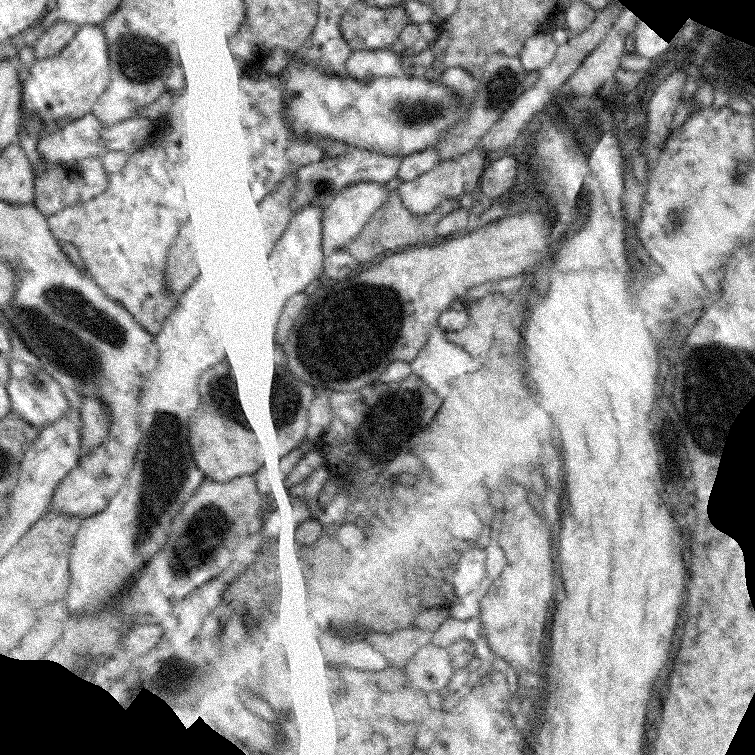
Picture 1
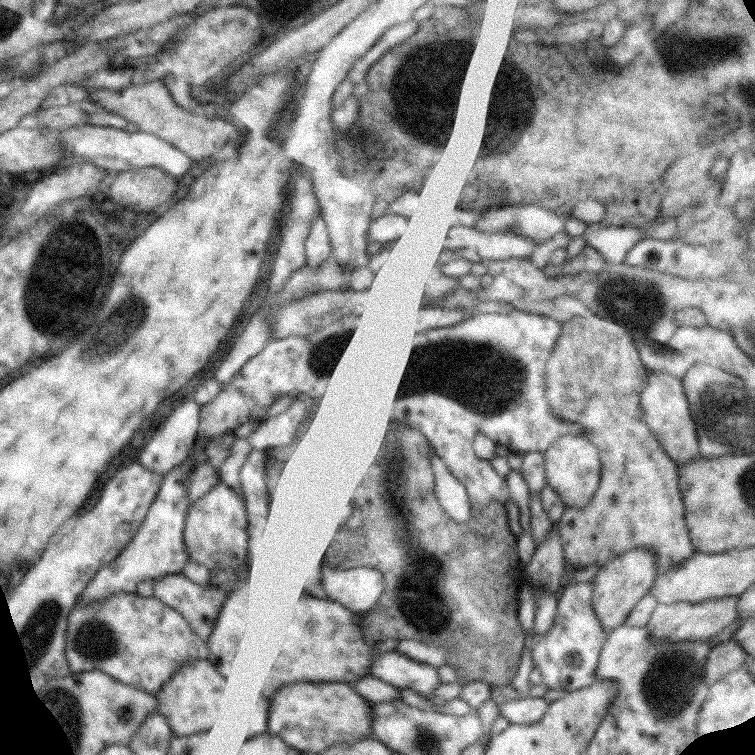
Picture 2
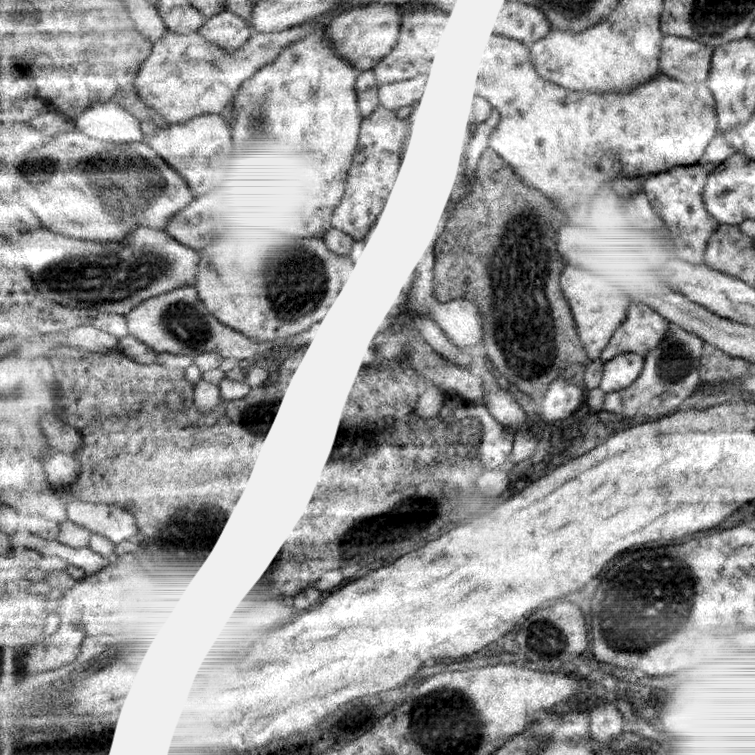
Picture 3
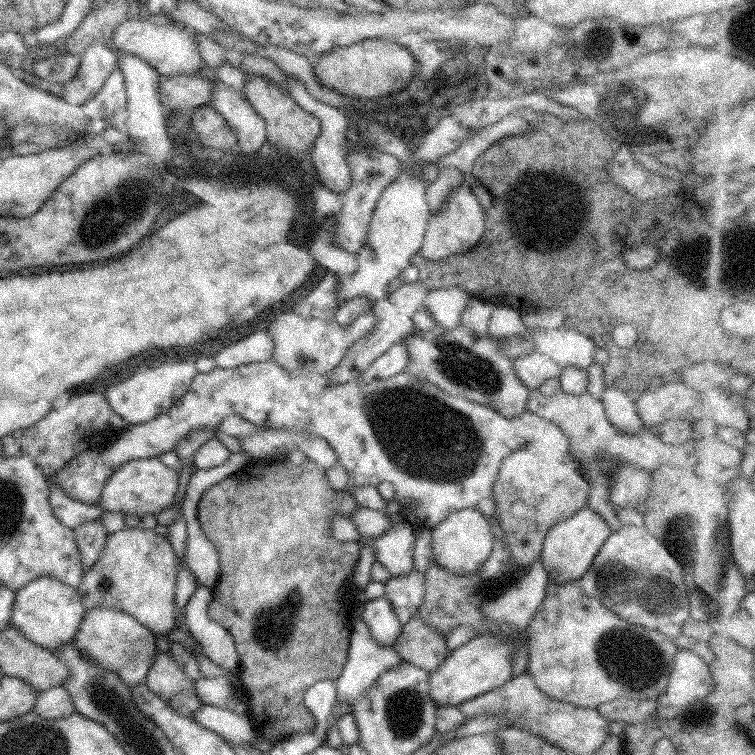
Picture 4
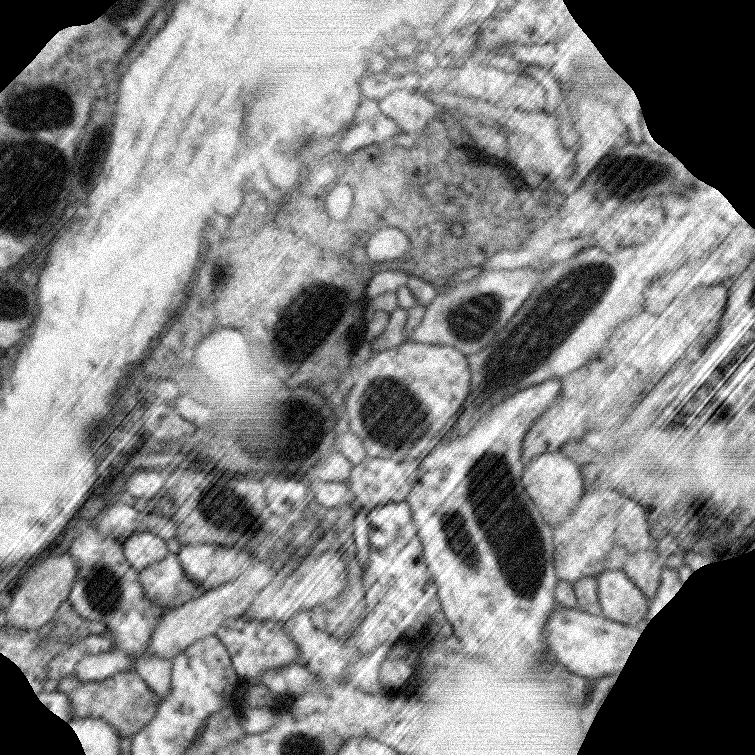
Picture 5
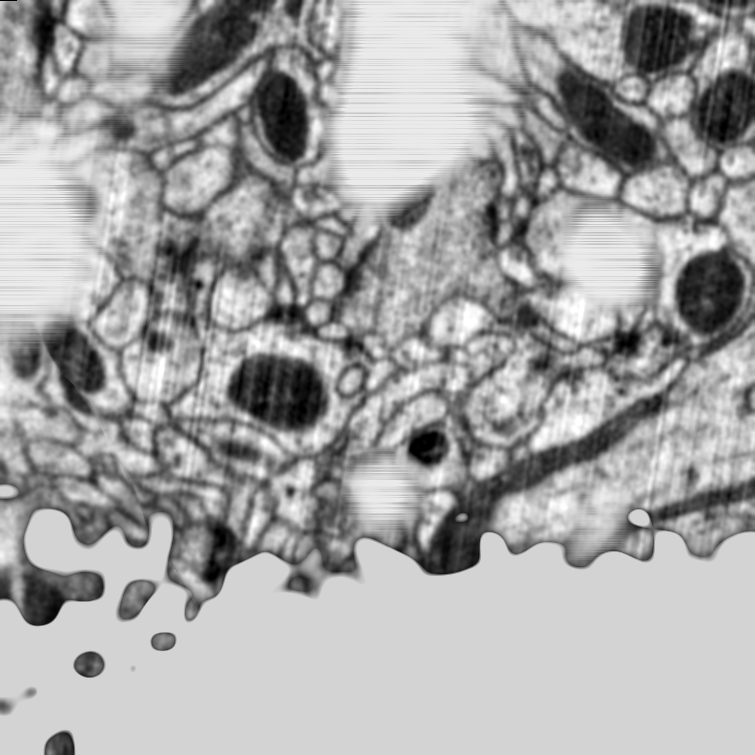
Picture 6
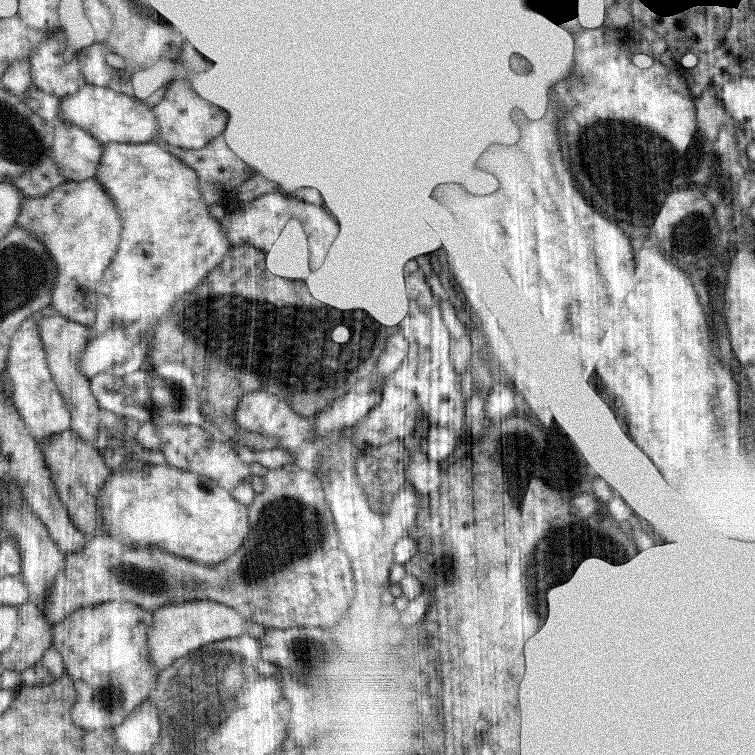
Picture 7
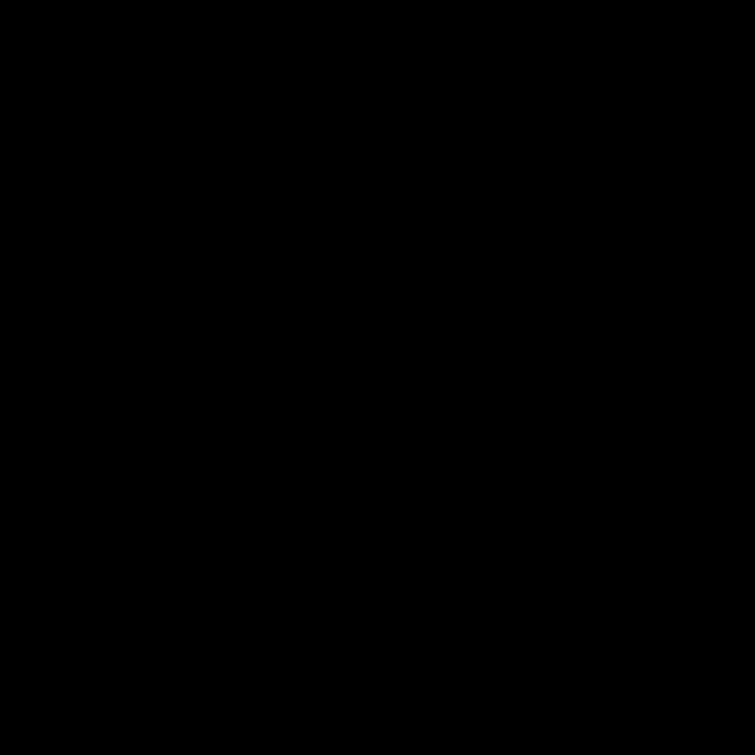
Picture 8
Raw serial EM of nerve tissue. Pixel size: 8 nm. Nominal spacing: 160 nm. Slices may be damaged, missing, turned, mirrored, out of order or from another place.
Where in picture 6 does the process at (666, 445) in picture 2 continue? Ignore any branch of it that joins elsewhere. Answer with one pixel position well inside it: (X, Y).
(135, 306)

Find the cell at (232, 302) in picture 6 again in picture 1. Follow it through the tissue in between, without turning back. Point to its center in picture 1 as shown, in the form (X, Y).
(62, 322)

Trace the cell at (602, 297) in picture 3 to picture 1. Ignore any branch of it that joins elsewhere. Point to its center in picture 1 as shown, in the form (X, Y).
(351, 212)

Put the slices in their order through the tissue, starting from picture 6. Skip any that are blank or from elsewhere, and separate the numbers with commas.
6, 4, 2, 7, 3, 5, 1

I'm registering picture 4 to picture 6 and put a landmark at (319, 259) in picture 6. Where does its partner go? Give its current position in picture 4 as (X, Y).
(391, 567)

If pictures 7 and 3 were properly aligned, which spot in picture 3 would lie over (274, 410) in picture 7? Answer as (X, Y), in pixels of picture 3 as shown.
(457, 274)

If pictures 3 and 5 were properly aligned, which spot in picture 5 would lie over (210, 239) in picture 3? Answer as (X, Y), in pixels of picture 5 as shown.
(493, 407)

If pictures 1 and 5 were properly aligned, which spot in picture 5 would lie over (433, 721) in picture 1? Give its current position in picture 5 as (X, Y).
(441, 23)

